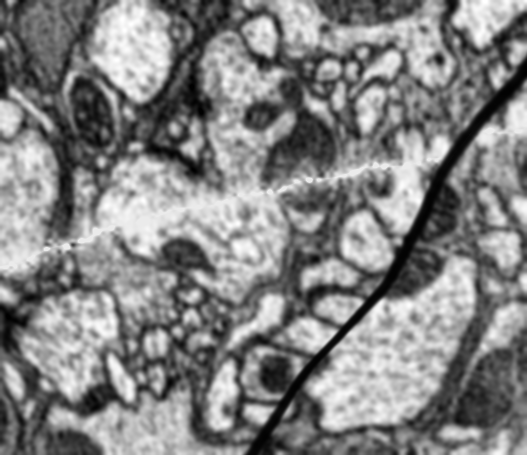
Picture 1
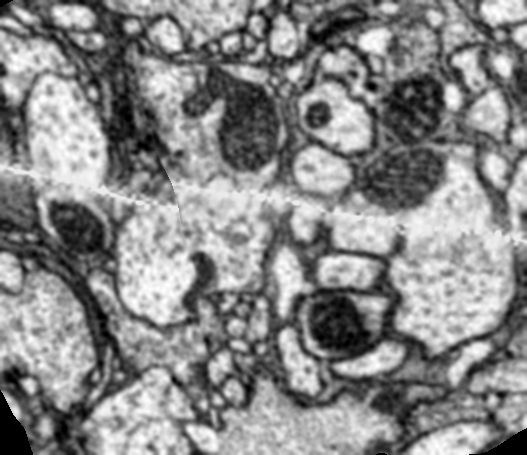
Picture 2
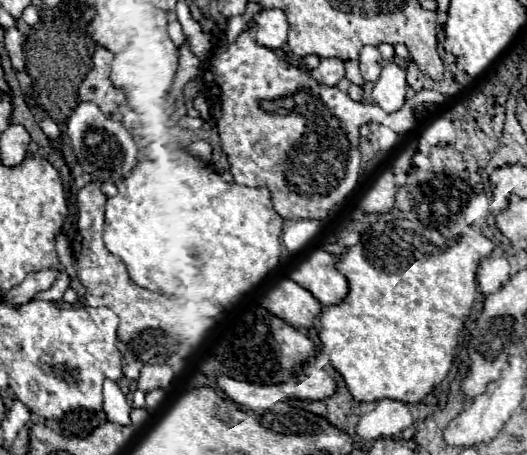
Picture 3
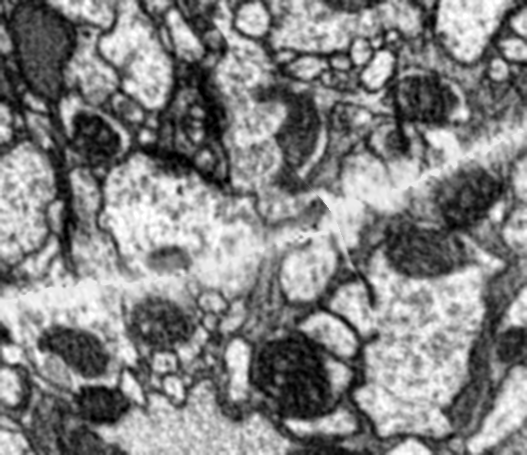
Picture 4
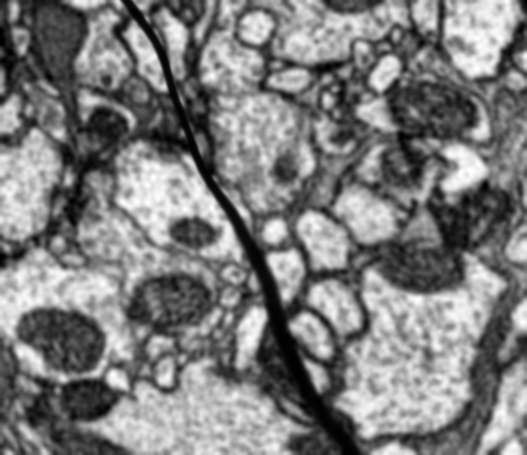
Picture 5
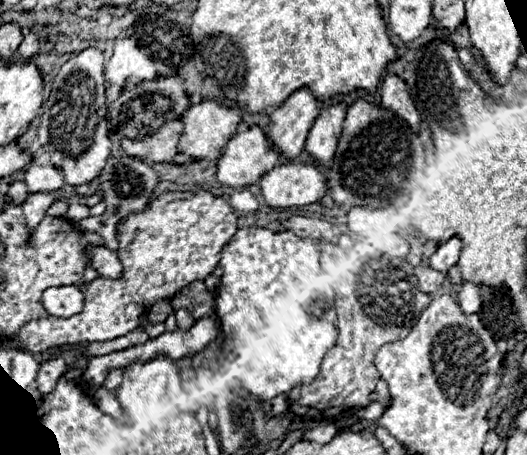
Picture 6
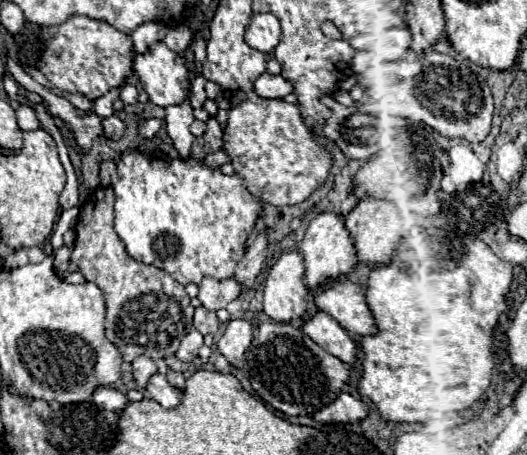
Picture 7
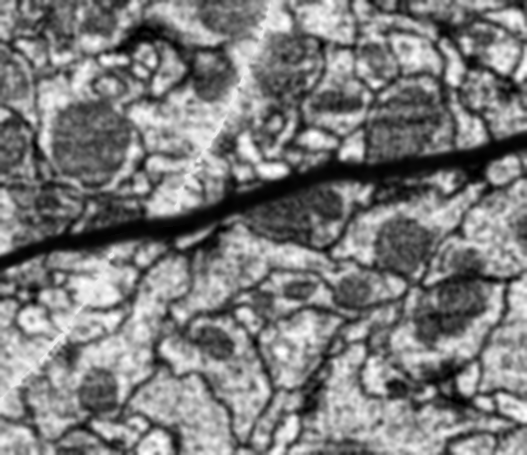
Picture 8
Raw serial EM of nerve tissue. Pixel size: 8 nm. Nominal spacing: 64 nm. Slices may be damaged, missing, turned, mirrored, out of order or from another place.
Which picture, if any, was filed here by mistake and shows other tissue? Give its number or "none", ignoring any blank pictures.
8

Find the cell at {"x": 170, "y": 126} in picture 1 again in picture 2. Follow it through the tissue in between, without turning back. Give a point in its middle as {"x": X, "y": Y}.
{"x": 138, "y": 180}

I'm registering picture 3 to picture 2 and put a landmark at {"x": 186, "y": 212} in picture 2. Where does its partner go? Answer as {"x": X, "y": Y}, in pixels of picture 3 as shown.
{"x": 197, "y": 201}

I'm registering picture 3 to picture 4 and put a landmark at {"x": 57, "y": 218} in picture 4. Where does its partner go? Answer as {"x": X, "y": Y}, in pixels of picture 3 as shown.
{"x": 62, "y": 238}

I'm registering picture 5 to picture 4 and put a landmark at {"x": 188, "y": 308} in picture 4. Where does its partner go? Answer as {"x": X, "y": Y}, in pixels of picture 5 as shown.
{"x": 206, "y": 283}

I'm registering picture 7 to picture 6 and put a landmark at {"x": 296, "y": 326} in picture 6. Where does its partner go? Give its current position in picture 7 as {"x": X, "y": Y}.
{"x": 151, "y": 221}

